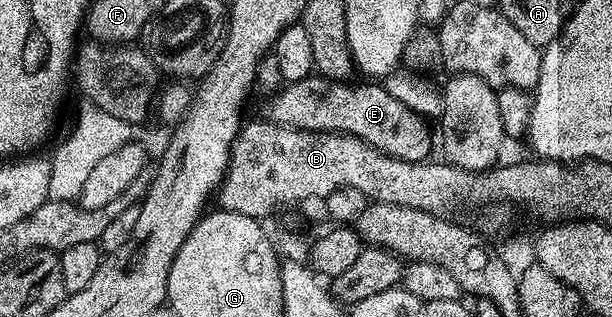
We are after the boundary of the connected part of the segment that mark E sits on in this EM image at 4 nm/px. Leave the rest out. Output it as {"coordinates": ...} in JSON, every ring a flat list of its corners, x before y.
{"coordinates":[[309,76,307,78,303,78,302,80,298,80,297,82,287,83,279,92,271,95,267,99,268,101,268,114,266,114,267,121,269,122,277,122,279,126,293,126,294,128,298,128,299,130,319,130,321,132,327,132,329,134,349,134,350,136,354,136,358,140,362,140,366,144,370,144,374,147,377,152,380,154,385,154,386,156,390,156,391,158,397,158,398,160,406,160,407,162,423,162,425,159,429,157,428,154,432,150,432,134,428,131,428,126,423,117,421,115,416,114,410,108,406,108,406,104,402,104,402,100,394,100,394,96,390,96,390,92,380,84,368,84,372,86,348,86,347,81,336,82,333,78,322,78,319,76]]}

